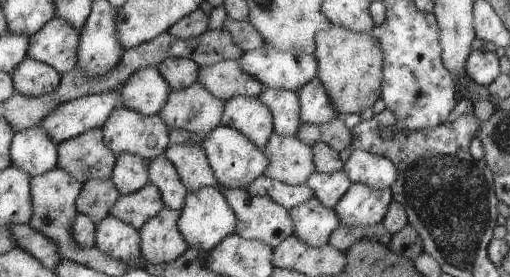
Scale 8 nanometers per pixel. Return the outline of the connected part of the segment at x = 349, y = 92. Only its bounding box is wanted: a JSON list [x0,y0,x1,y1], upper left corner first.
[315,25,383,118]

